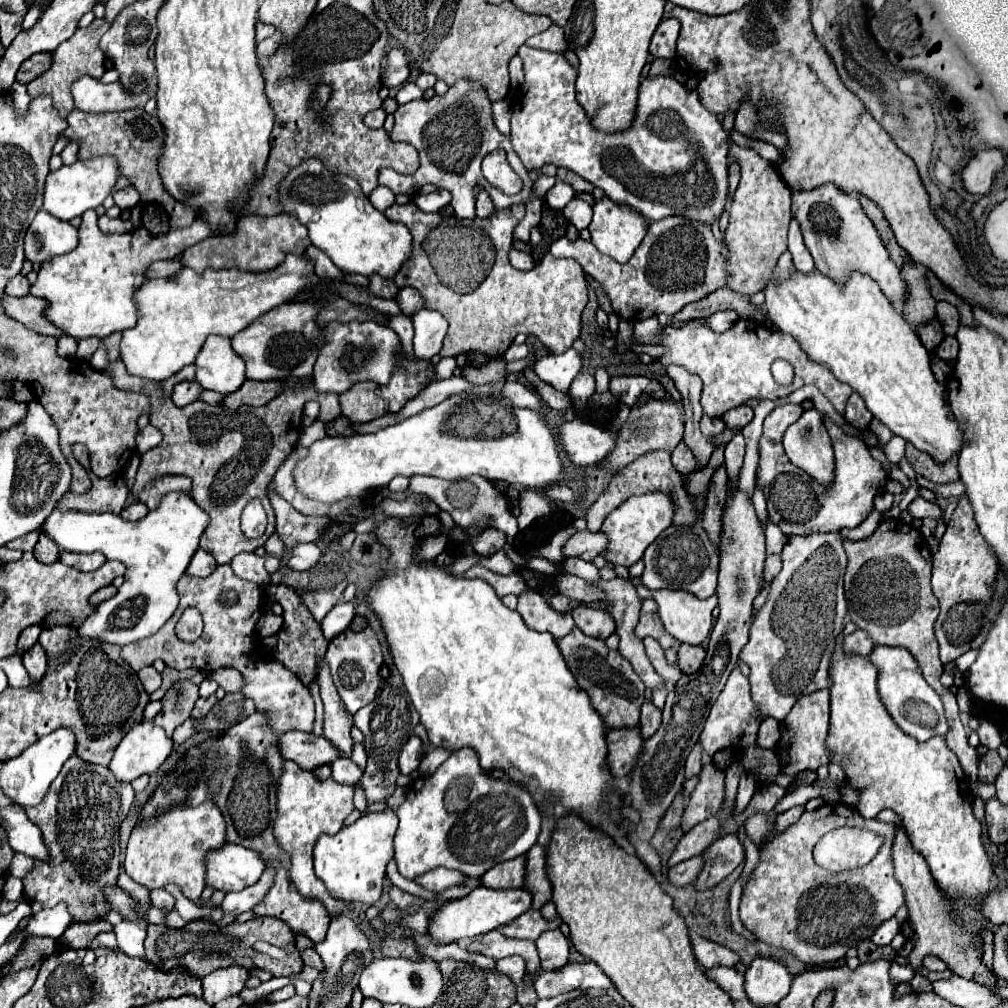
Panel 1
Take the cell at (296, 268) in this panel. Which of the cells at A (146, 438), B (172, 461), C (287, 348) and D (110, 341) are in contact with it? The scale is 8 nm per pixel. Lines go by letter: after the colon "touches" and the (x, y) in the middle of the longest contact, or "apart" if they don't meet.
A: apart
B: touches (138, 376)
C: touches (258, 317)
D: touches (118, 345)

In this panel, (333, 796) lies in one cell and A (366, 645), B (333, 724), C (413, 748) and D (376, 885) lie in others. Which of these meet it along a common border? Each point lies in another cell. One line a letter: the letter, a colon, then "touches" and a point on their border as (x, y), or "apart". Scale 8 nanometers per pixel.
A: apart
B: apart
C: apart
D: touches (315, 874)

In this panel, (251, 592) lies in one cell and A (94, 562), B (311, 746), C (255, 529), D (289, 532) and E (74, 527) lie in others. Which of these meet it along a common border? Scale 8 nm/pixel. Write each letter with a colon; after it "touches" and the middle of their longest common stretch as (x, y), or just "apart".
A: apart
B: touches (296, 729)
C: apart
D: apart
E: touches (166, 621)

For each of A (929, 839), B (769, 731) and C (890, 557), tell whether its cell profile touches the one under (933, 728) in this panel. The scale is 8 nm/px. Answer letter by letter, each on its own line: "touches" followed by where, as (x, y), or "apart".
A: touches (890, 715)
B: apart
C: touches (923, 678)

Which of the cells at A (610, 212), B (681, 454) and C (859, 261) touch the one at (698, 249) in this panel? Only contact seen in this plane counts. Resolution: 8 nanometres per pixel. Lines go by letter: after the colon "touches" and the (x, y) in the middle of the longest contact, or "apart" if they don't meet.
A: touches (612, 257)
B: apart
C: apart

